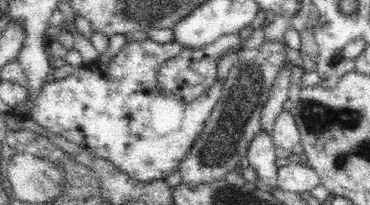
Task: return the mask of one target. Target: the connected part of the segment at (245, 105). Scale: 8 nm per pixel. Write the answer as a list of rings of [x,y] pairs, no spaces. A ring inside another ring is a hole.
[[[265,40],[259,49],[240,50],[238,55],[239,61],[232,66],[224,86],[221,88],[220,101],[215,105],[209,117],[207,117],[199,137],[189,145],[189,153],[179,163],[178,170],[180,171],[182,181],[191,187],[195,187],[197,183],[207,183],[207,181],[223,179],[227,173],[239,171],[241,159],[246,156],[249,144],[261,129],[262,110],[264,104],[269,100],[275,77],[277,77],[279,69],[285,67],[286,56],[283,43]]]

